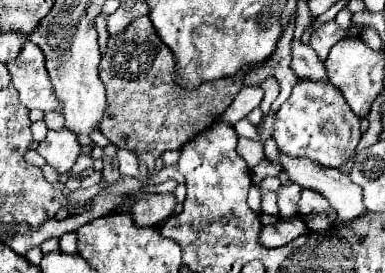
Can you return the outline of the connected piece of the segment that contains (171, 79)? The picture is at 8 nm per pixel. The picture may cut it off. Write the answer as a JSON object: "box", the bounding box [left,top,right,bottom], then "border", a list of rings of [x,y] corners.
{"box":[99,17,255,171],"border":[[[137,17],[127,29],[117,35],[109,37],[107,53],[101,57],[99,75],[107,89],[107,109],[101,119],[101,133],[115,143],[119,149],[133,151],[141,161],[147,163],[149,171],[155,169],[155,159],[169,149],[181,149],[187,141],[207,129],[213,121],[221,117],[221,113],[231,105],[239,89],[243,87],[243,77],[255,65],[245,65],[239,73],[231,77],[221,77],[217,81],[205,81],[197,89],[185,89],[175,83],[175,55],[173,51],[161,41],[149,17]]]}

